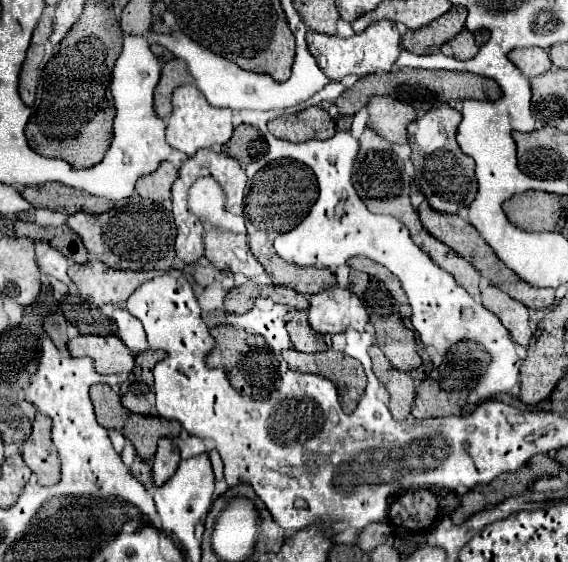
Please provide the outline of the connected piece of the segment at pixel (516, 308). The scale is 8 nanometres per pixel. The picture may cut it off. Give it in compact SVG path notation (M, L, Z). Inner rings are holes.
M490 285L490 287L486 287L482 291L482 305L500 317L500 321L504 323L504 327L510 331L512 339L518 345L528 347L532 329L528 325L528 309L526 309L526 305L520 305L520 301L504 295L494 285Z

